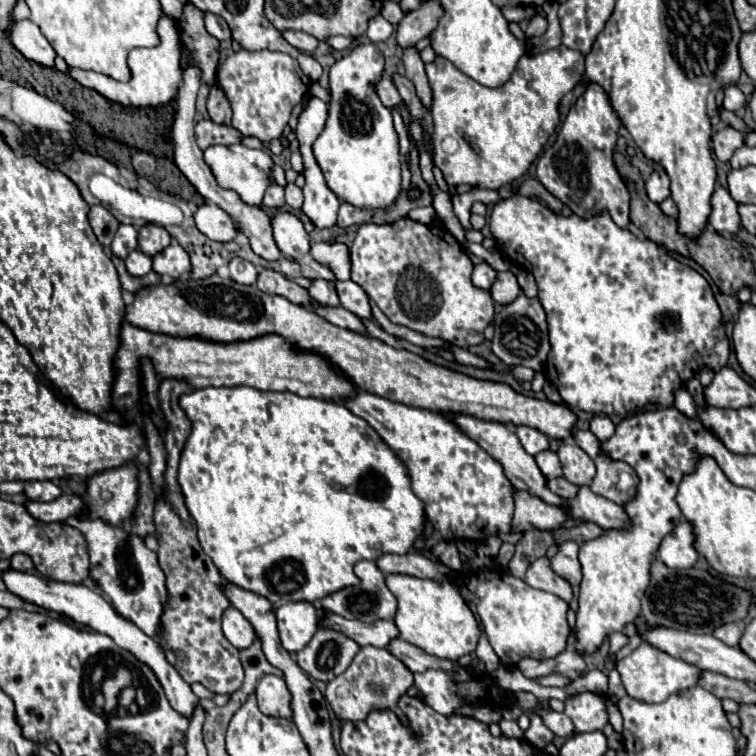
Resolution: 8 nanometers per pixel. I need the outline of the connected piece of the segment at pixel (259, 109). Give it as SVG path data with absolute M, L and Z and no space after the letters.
M238 50L218 66L216 84L222 88L232 106L232 128L236 128L242 136L256 136L266 143L280 138L292 116L292 108L302 102L312 80L300 70L298 62L290 54Z

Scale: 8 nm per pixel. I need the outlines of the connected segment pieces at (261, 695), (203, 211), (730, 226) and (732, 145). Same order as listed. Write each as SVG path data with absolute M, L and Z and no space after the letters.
M264 676L256 686L256 700L258 708L266 716L278 716L278 718L290 718L290 694L286 688L284 678L280 676Z
M204 202L202 206L198 206L198 210L194 212L194 222L198 230L206 234L210 240L228 242L236 238L236 228L232 218L212 202Z
M718 186L712 194L712 214L708 222L718 234L724 234L724 236L736 236L738 230L742 228L738 204L722 186Z
M726 126L712 134L712 150L714 150L716 158L722 162L728 162L732 158L734 150L742 144L744 144L744 134L734 130L732 126Z

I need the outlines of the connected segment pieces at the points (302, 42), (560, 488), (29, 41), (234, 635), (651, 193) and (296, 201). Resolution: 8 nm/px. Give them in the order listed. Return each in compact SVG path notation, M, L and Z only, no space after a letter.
M284 30L282 38L302 52L312 52L318 46L316 38L312 38L310 34L304 34L304 32L296 32L296 30Z
M550 478L550 480L546 480L546 486L548 486L548 490L552 490L554 494L558 494L562 498L568 498L568 494L576 494L576 490L578 490L578 486L570 484L566 478Z
M22 20L14 24L12 36L10 36L12 44L20 50L20 54L36 64L54 68L54 60L56 60L56 52L50 46L50 42L44 38L44 34L40 32L40 28L32 22L32 20Z
M232 606L222 616L222 630L228 642L236 648L248 648L256 638L252 624L242 616L242 612L238 612Z
M654 170L652 176L646 182L646 192L648 192L648 198L656 204L670 198L670 178L668 178L668 174L664 170Z
M286 184L284 192L286 192L286 204L294 210L300 210L302 208L302 190L296 184Z

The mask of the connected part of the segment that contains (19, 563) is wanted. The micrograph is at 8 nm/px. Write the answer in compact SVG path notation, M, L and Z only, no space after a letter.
M14 554L10 558L10 568L14 568L14 570L30 570L32 566L34 564L32 564L32 560L26 554Z

